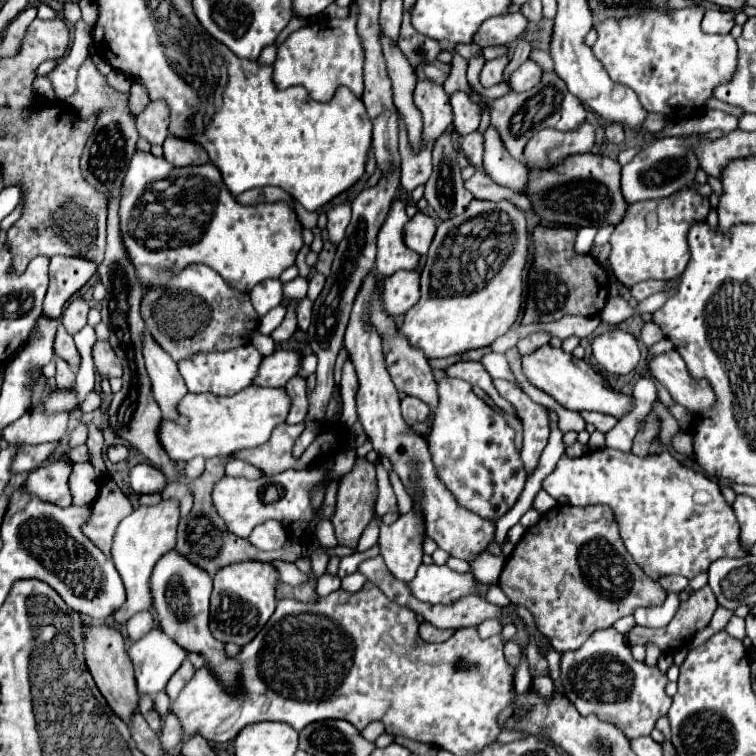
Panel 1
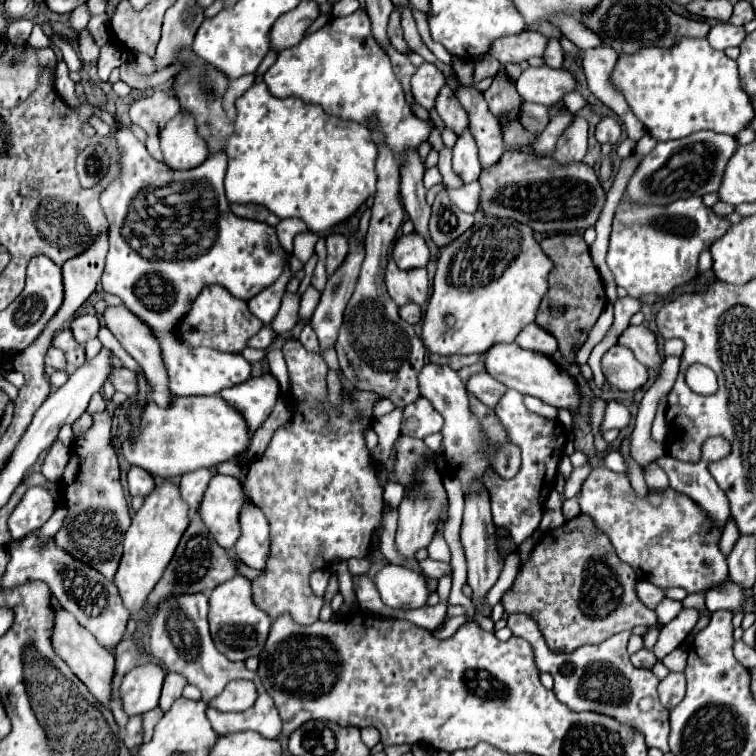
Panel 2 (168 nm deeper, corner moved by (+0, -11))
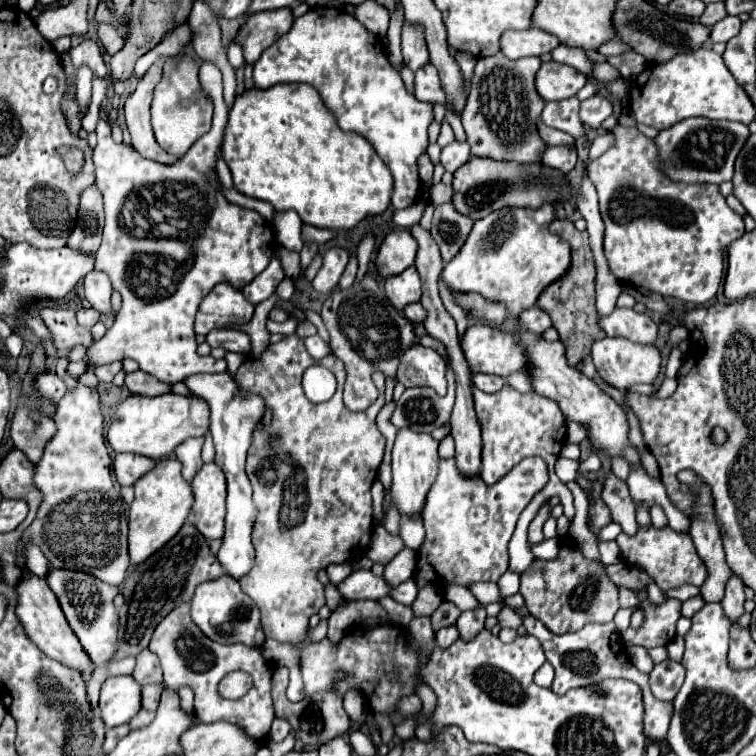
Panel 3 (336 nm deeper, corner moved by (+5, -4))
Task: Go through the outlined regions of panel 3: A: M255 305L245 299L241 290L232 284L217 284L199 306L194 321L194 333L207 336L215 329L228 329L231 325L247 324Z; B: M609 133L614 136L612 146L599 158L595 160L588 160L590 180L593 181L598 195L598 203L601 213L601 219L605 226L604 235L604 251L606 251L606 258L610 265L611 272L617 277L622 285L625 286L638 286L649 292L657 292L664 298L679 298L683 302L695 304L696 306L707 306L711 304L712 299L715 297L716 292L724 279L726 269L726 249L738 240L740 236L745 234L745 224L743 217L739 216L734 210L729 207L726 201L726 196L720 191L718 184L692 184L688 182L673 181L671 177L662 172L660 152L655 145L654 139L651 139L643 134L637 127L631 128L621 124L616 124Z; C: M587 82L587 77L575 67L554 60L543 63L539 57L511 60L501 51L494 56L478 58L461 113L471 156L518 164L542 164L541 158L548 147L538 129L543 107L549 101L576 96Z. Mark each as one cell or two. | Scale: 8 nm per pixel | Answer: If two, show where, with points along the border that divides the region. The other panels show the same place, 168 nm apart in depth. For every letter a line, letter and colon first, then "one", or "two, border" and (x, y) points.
A: one
B: one
C: two, border (542, 63), (536, 71), (534, 85), (538, 95), (546, 102)

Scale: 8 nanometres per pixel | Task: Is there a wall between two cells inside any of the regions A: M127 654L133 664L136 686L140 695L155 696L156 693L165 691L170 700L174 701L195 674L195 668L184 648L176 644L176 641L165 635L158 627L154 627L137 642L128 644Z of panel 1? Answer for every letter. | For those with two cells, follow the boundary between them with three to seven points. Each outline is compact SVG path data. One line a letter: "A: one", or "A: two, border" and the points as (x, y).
A: two, border (187, 658), (170, 676), (164, 688), (165, 690)

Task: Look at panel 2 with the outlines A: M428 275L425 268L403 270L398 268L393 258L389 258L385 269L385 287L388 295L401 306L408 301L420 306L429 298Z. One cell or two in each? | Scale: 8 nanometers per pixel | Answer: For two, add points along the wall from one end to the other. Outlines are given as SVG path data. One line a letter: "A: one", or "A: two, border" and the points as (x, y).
A: one

